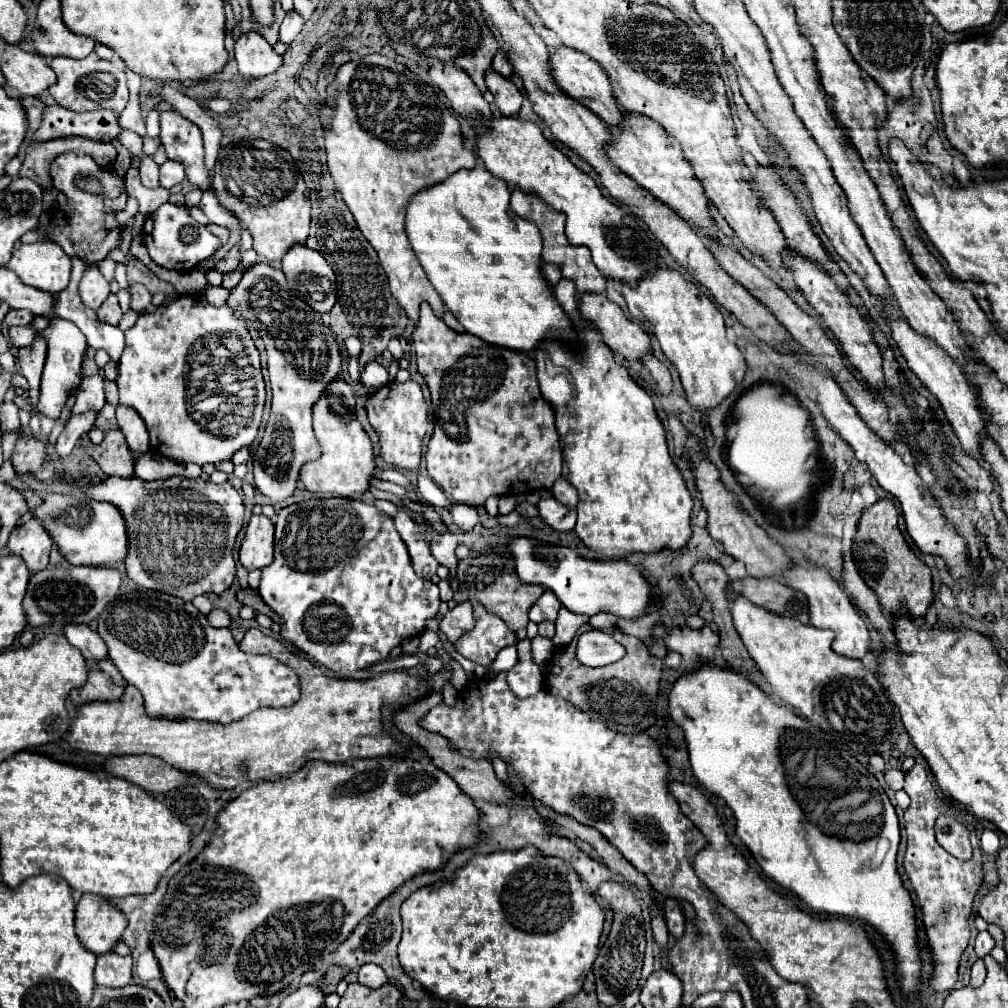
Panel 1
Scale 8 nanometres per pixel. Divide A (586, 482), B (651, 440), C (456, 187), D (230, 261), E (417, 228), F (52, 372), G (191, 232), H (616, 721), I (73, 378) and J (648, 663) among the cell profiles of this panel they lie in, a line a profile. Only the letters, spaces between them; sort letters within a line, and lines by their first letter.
A B
C E
D
F I
G
H J

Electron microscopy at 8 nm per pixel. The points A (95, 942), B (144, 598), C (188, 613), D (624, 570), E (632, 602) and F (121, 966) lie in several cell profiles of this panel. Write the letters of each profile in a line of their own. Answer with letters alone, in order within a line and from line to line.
A
B C
D E
F

